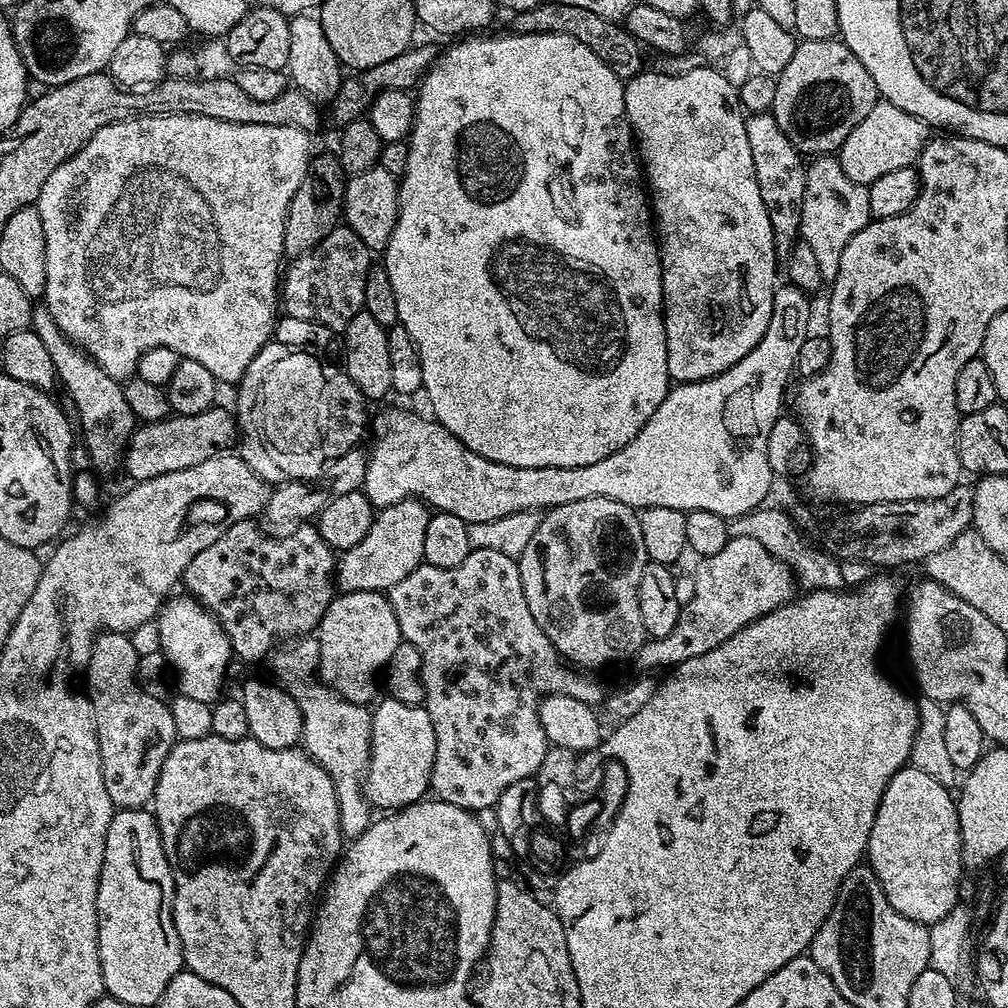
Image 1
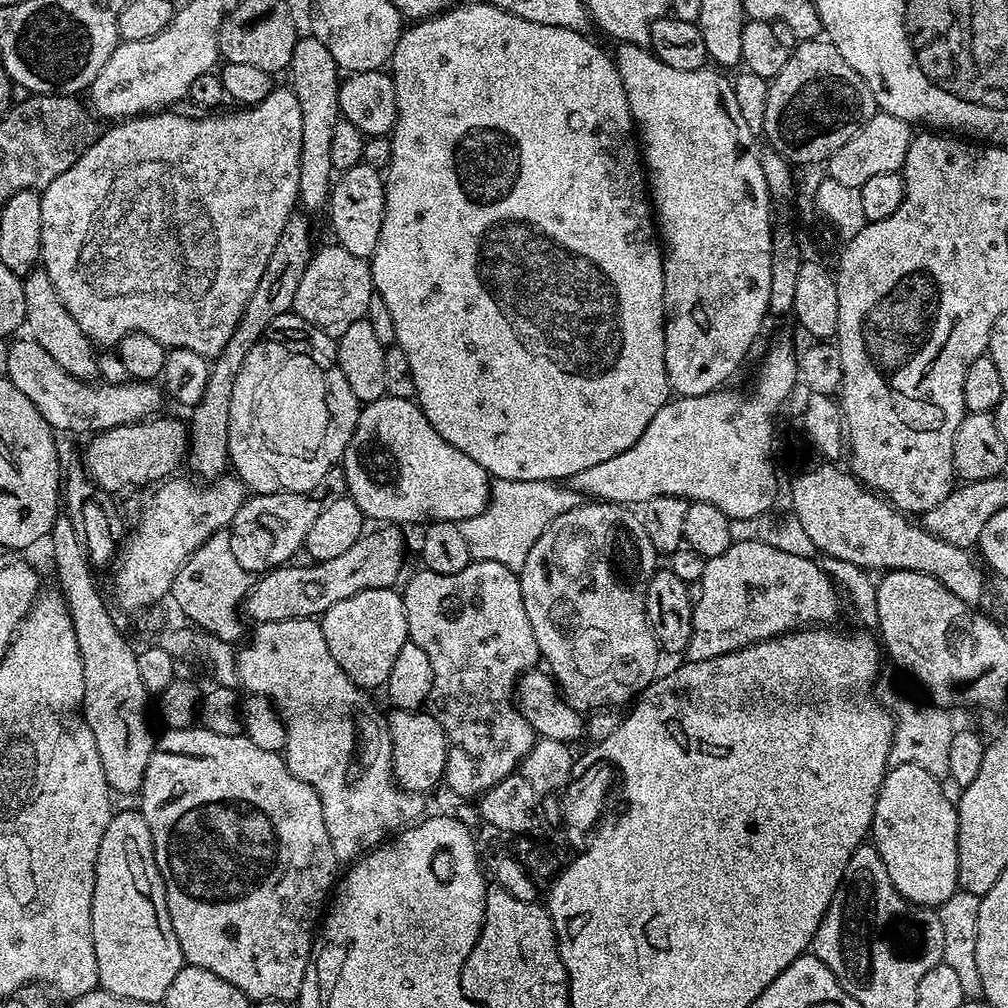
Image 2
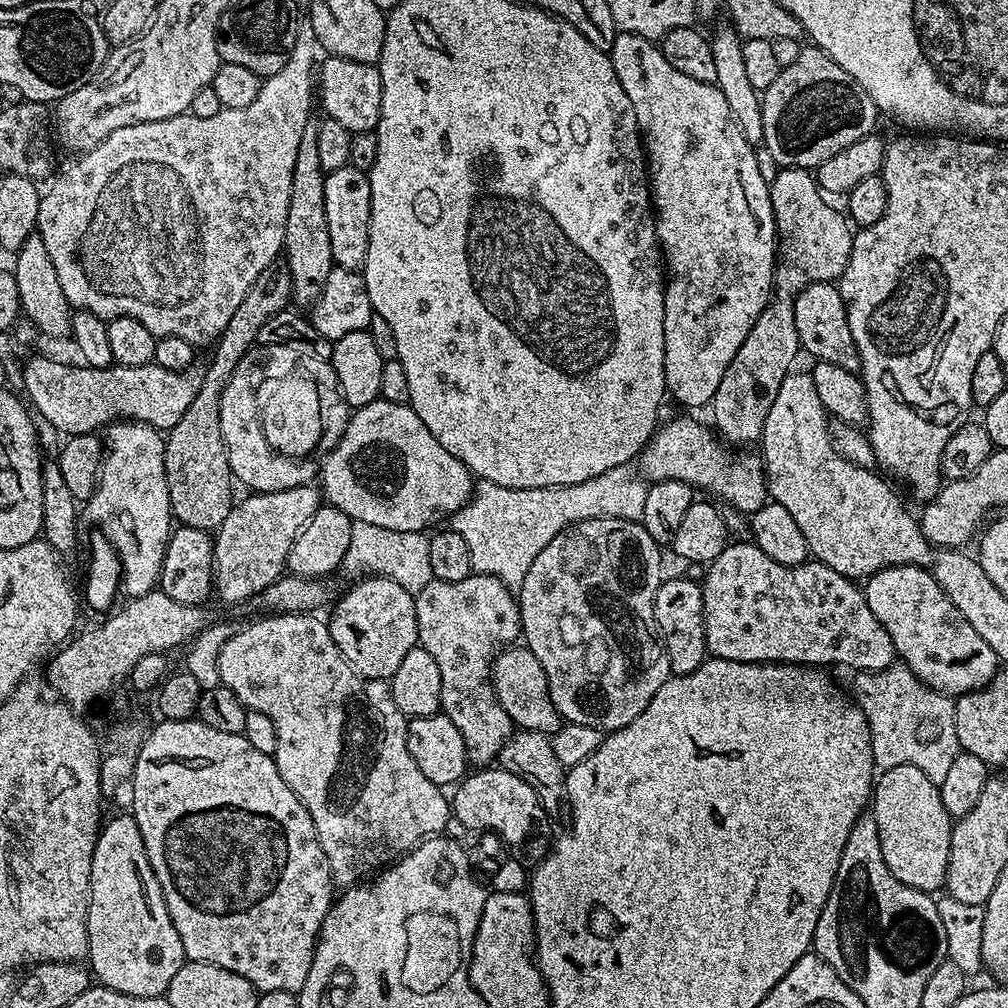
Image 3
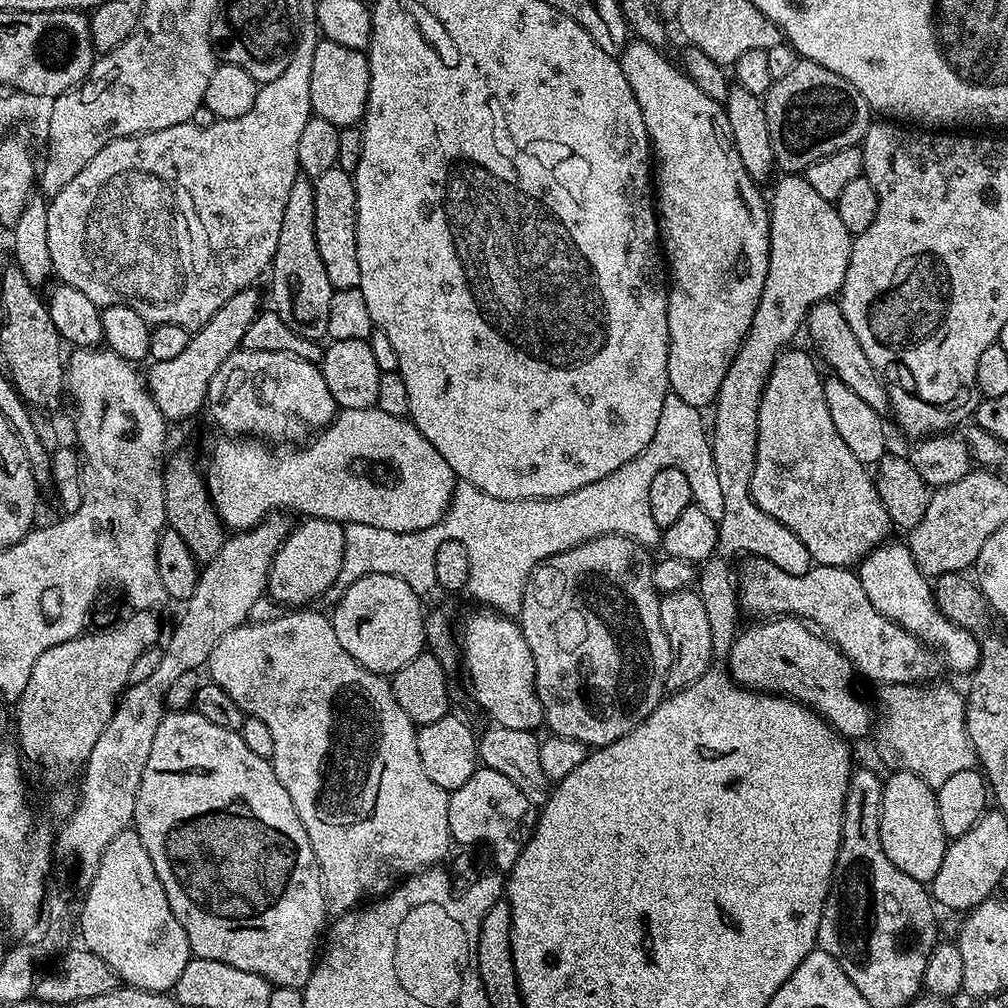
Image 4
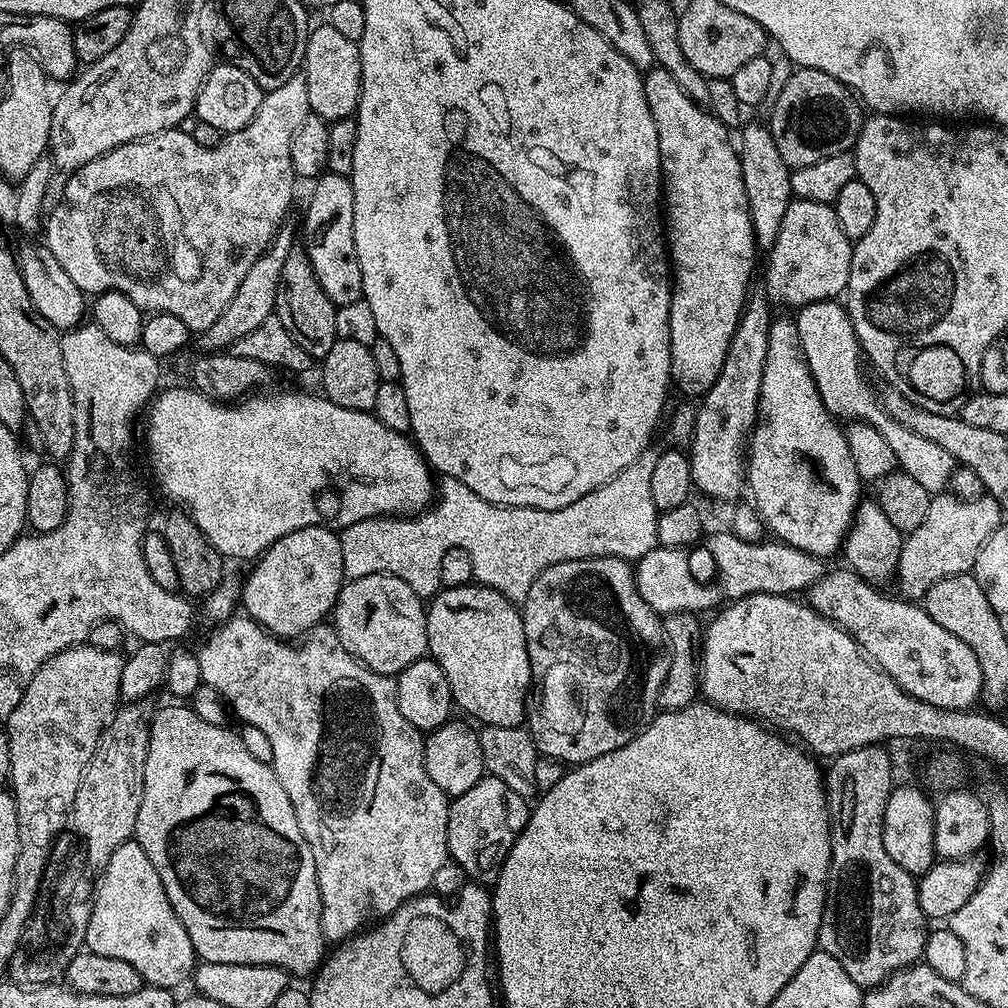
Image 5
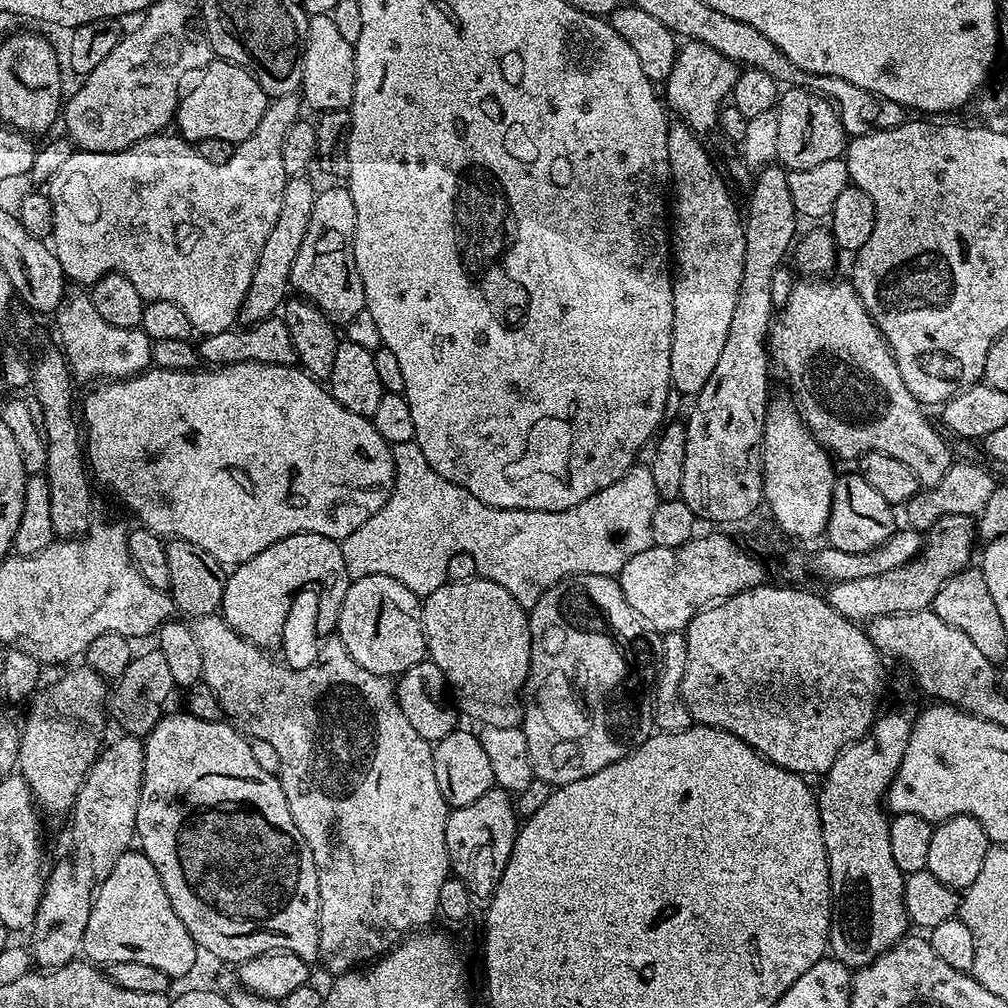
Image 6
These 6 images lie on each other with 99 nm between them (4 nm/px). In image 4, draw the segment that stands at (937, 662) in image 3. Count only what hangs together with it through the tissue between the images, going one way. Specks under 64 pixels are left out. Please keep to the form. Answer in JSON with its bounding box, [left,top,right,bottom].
[858,543,980,673]

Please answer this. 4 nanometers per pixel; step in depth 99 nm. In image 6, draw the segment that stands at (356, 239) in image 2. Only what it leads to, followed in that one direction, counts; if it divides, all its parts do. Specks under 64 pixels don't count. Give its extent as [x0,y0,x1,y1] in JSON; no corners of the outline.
[291,187,365,326]

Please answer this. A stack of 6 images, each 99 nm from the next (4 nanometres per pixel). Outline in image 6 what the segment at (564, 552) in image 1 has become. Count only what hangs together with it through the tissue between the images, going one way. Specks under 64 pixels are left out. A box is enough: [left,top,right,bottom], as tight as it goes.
[522,574,664,786]

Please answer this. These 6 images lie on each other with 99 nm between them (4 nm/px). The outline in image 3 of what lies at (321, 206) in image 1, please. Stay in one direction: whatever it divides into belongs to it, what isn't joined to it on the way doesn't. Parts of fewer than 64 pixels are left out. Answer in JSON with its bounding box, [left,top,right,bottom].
[164,262,292,533]

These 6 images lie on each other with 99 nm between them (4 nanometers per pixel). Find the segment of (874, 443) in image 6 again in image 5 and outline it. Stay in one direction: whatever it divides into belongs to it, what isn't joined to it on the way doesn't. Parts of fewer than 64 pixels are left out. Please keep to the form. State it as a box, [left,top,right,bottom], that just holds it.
[795,300,957,493]

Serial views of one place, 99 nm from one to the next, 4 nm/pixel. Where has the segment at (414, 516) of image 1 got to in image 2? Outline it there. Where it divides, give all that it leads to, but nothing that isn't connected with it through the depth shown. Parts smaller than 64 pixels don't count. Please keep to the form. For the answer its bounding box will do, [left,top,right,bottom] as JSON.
[242,525,406,623]

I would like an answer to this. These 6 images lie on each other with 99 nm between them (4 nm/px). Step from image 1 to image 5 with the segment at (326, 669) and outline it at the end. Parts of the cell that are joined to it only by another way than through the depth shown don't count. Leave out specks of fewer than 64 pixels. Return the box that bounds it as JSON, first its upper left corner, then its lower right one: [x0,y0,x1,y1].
[334,572,428,677]

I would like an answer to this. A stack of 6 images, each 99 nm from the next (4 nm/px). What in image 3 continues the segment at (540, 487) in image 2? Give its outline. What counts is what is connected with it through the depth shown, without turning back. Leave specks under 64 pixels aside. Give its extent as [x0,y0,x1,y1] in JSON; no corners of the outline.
[450,464,648,590]

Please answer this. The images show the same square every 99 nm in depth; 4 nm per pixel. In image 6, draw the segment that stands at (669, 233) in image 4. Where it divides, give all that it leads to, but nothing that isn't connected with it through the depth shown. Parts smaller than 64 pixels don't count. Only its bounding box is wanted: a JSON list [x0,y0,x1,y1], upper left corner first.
[668,122,746,397]

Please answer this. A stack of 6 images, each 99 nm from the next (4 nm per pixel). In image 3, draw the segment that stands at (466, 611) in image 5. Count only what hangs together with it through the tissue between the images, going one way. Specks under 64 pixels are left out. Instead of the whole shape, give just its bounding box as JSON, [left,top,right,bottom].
[492,646,562,734]

